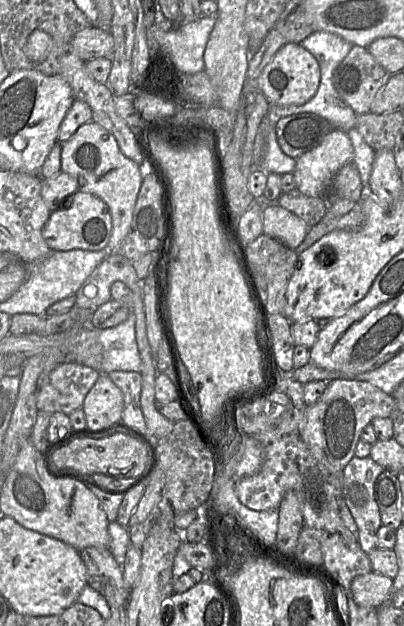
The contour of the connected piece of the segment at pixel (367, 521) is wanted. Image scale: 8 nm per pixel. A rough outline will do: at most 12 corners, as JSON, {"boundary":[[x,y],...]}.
{"boundary":[[353,456],[342,471],[342,497],[365,553],[382,525],[374,483],[385,468]]}

